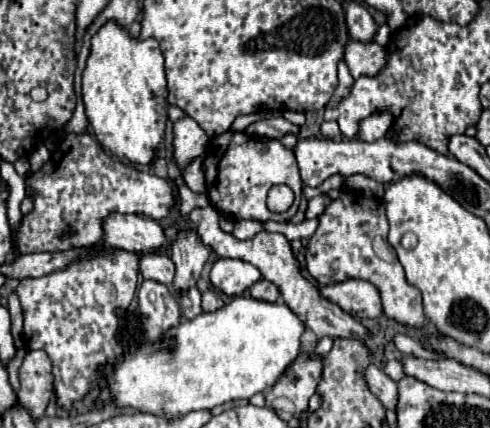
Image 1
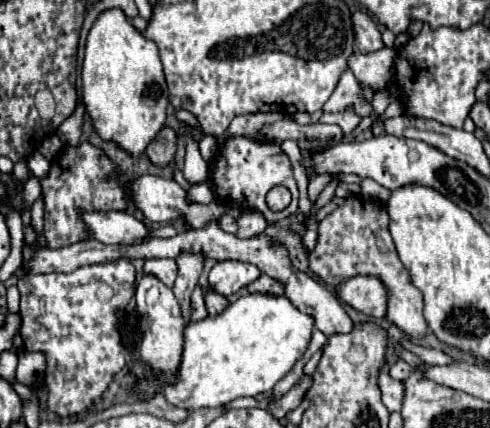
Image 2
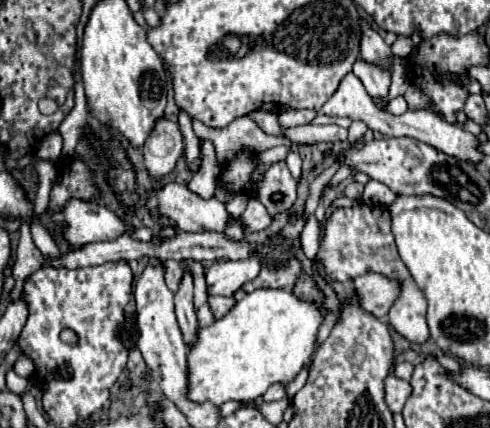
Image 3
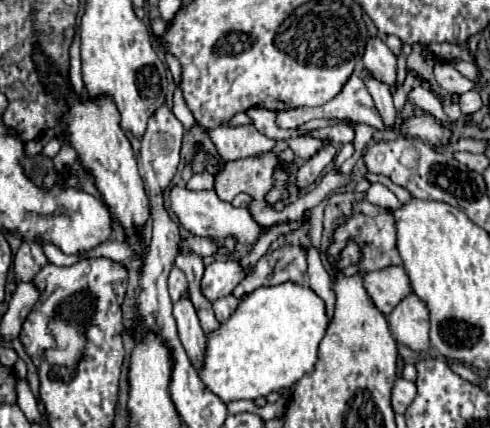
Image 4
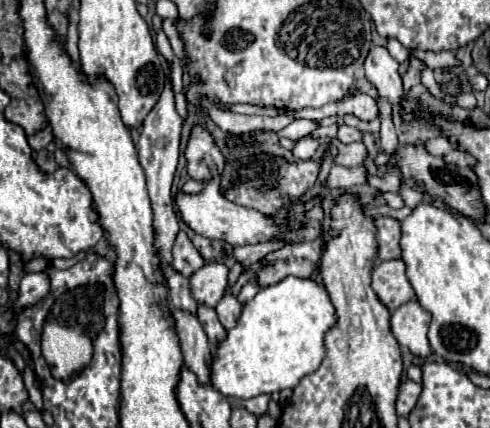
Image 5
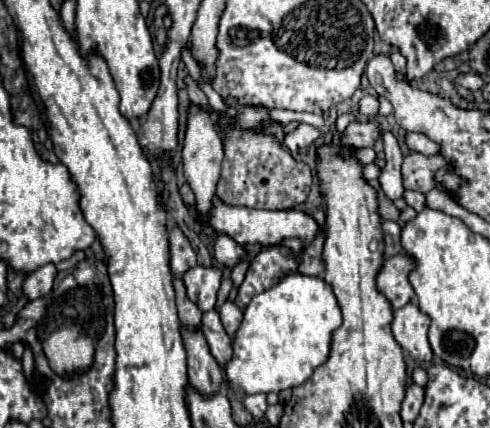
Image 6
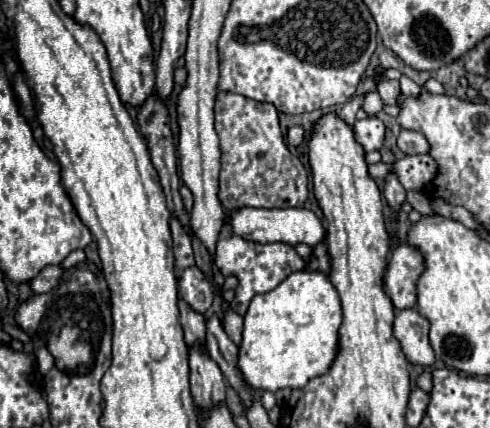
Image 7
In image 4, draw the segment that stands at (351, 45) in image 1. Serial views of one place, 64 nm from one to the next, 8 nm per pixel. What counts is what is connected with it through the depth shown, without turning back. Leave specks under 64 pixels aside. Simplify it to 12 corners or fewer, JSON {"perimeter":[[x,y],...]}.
{"perimeter":[[366,72],[364,82],[384,126],[392,130],[396,108],[388,86]]}

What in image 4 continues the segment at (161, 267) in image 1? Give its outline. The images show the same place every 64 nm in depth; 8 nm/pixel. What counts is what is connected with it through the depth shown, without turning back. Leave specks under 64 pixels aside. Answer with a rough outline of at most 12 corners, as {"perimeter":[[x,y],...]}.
{"perimeter":[[176,266],[168,276],[172,302],[188,294],[188,280]]}

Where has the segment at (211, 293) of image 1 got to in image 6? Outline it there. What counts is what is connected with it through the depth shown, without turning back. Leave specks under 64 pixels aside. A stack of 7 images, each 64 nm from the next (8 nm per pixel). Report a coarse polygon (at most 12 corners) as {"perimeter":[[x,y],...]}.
{"perimeter":[[234,302],[220,308],[228,336],[236,334],[242,322],[242,312]]}

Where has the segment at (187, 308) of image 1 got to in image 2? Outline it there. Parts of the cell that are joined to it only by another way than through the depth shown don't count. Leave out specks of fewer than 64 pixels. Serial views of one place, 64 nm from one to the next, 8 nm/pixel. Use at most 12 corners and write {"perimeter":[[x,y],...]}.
{"perimeter":[[196,286],[192,294],[192,320],[208,316],[204,290]]}

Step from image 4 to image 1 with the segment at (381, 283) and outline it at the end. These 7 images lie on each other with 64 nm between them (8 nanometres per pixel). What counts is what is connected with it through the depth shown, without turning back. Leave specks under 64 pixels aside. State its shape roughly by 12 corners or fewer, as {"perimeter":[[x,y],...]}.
{"perimeter":[[360,278],[320,288],[360,318],[382,316],[378,288]]}

